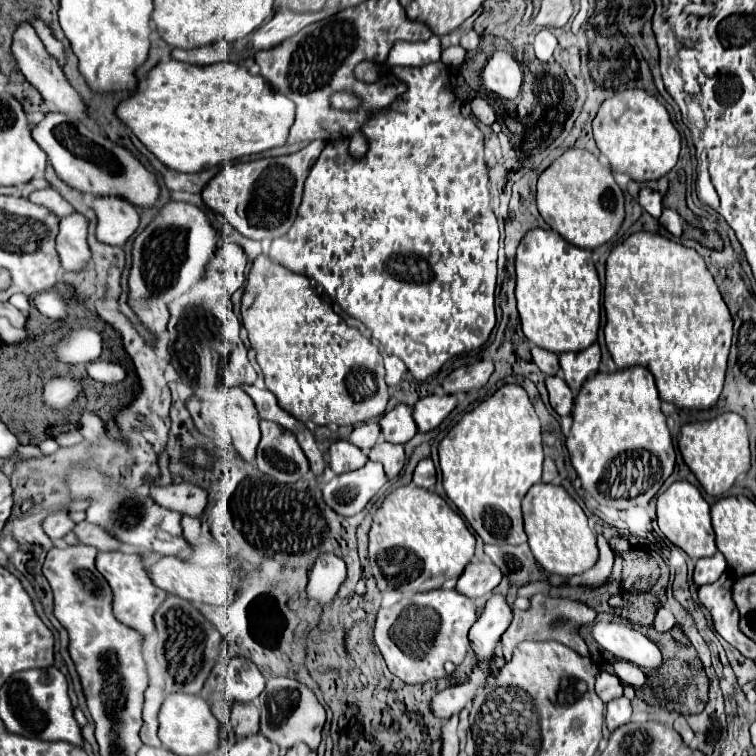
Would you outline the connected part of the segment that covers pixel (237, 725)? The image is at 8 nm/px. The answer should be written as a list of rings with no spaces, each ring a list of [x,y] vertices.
[[[234,703],[232,705],[232,719],[230,727],[234,729],[236,737],[250,737],[258,733],[258,709],[254,703]]]

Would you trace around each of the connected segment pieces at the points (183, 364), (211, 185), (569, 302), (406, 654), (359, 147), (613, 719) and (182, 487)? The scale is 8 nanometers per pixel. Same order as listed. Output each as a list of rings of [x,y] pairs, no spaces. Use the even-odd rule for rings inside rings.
[[[222,243],[216,251],[214,259],[208,263],[204,277],[194,283],[184,295],[176,297],[168,309],[170,309],[170,363],[180,375],[180,379],[196,389],[200,383],[200,369],[204,369],[204,363],[210,365],[218,361],[222,363],[222,375],[220,381],[228,387],[240,387],[240,385],[254,385],[256,381],[256,369],[248,361],[248,351],[238,335],[240,321],[232,309],[232,293],[242,287],[244,283],[244,269],[246,269],[248,257],[244,249],[236,243]]]
[[[316,139],[304,149],[282,157],[264,157],[246,163],[226,165],[216,177],[212,177],[202,189],[202,201],[206,207],[222,213],[236,231],[248,239],[276,239],[292,227],[296,211],[302,199],[302,187],[306,175],[326,141]]]
[[[532,229],[516,253],[516,299],[522,331],[532,345],[552,353],[584,351],[598,337],[600,279],[588,249],[564,241],[556,231]]]
[[[434,589],[428,593],[418,593],[410,599],[402,599],[398,605],[390,607],[390,609],[382,609],[378,613],[376,619],[376,627],[374,627],[374,641],[382,653],[382,657],[386,659],[388,669],[400,677],[404,683],[426,683],[432,679],[440,679],[446,677],[444,671],[444,663],[452,661],[454,665],[460,665],[468,653],[468,631],[474,625],[474,621],[478,619],[476,615],[476,605],[470,597],[460,595],[456,589],[446,591],[446,589]]]
[[[356,131],[352,137],[350,137],[350,153],[354,155],[354,157],[360,157],[360,155],[364,155],[366,153],[366,147],[368,143],[366,143],[366,137],[364,137],[364,133],[360,133],[360,131]]]
[[[626,697],[612,699],[606,705],[606,725],[608,725],[608,729],[614,731],[616,727],[628,723],[630,715],[632,715],[632,703],[630,703],[630,699],[626,699]]]
[[[192,483],[152,487],[150,495],[162,507],[174,509],[176,513],[190,515],[190,517],[202,517],[204,509],[206,509],[206,503],[208,503],[208,493],[202,487],[192,485]]]

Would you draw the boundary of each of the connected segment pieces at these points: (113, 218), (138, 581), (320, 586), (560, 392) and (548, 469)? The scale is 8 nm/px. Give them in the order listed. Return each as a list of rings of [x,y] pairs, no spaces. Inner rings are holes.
[[[116,195],[92,197],[96,213],[96,239],[108,245],[122,247],[138,229],[136,207]]]
[[[106,551],[96,555],[96,569],[108,579],[112,591],[114,591],[114,613],[116,619],[126,623],[128,627],[134,627],[144,635],[148,641],[154,635],[154,613],[166,599],[166,591],[150,583],[152,579],[148,577],[148,571],[144,567],[144,561],[140,555],[128,555],[122,551]]]
[[[332,553],[320,555],[308,573],[306,595],[308,599],[318,601],[320,607],[326,607],[336,599],[344,579],[346,579],[346,563]]]
[[[546,377],[546,387],[550,393],[550,405],[558,415],[570,415],[574,405],[574,395],[562,377]]]
[[[546,457],[543,463],[543,472],[541,481],[544,483],[551,483],[558,476],[558,471],[554,461]]]

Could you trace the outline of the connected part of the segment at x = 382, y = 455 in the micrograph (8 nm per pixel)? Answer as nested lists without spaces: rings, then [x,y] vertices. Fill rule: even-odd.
[[[382,441],[382,443],[378,443],[374,449],[370,449],[368,457],[370,457],[372,461],[382,463],[386,475],[392,479],[392,477],[396,477],[396,475],[402,471],[406,453],[404,453],[404,445],[400,445],[400,443],[396,445],[396,443],[386,443],[386,441]]]

